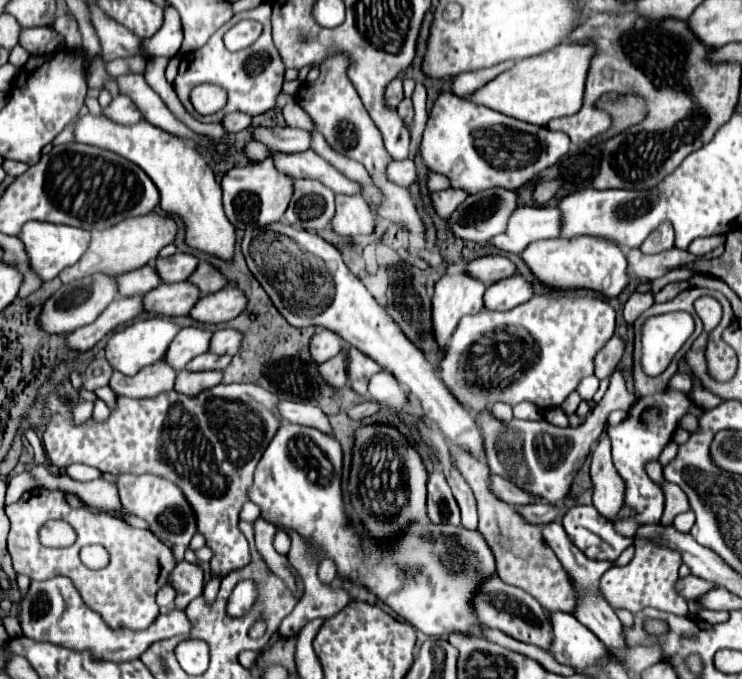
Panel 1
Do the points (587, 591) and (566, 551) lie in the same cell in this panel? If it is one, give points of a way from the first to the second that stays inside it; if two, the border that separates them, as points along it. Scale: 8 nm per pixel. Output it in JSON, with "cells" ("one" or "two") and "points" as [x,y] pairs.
{"cells":"one","points":[[578,572]]}

